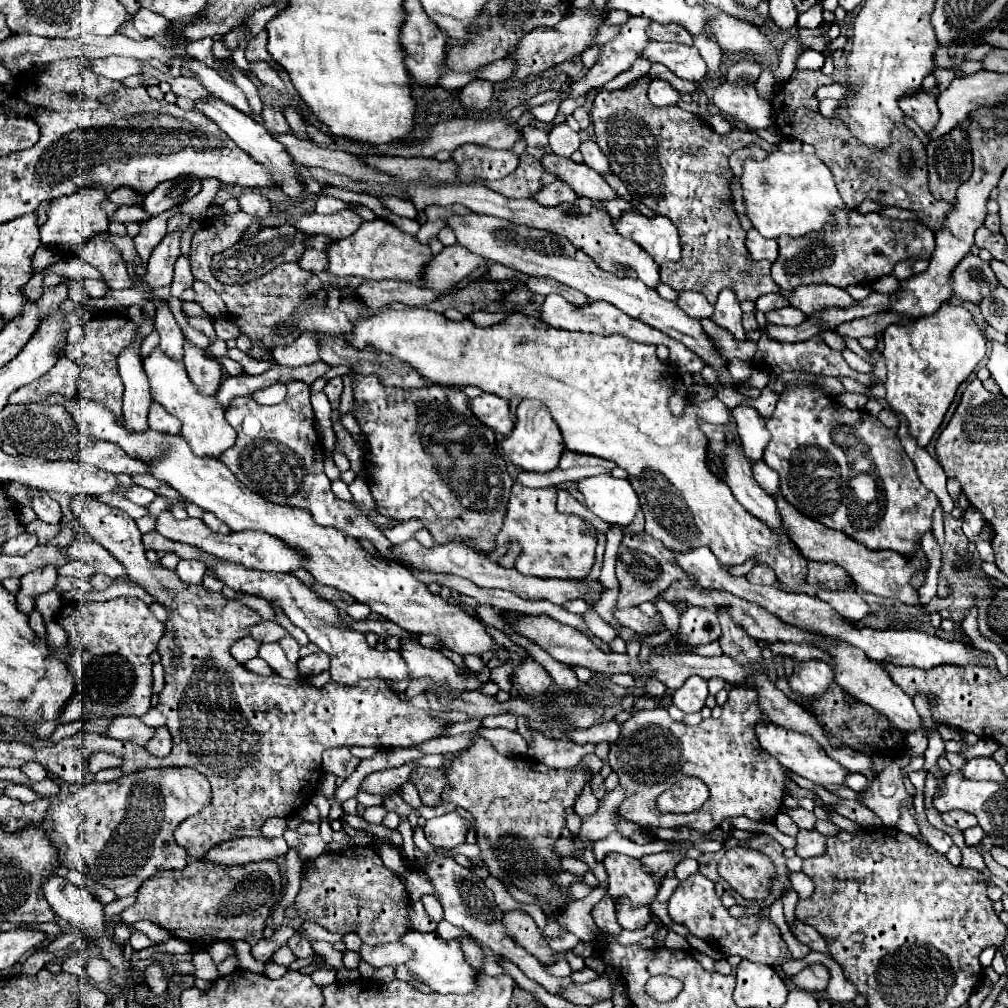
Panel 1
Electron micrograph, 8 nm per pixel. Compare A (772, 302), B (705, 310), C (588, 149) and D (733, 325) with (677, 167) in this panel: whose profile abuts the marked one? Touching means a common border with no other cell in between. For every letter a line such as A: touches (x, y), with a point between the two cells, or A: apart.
A: touches (766, 293)
B: touches (700, 293)
C: touches (604, 155)
D: touches (730, 289)

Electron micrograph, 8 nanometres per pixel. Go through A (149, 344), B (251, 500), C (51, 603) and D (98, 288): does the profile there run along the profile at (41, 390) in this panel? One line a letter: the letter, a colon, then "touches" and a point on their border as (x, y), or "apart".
A: apart
B: touches (59, 395)
C: apart
D: apart

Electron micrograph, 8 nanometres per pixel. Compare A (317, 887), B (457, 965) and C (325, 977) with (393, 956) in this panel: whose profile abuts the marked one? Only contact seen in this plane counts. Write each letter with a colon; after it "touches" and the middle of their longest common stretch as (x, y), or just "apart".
A: touches (380, 943)
B: touches (411, 950)
C: apart

